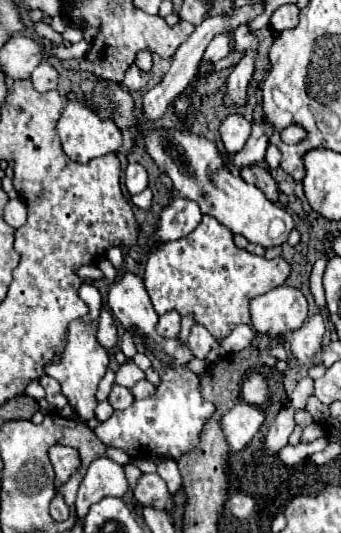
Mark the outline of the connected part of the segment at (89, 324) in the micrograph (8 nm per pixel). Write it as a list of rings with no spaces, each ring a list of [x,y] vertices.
[[[84,283],[80,287],[80,299],[88,305],[88,315],[76,319],[70,327],[68,327],[68,345],[62,351],[62,357],[58,363],[50,363],[46,365],[46,375],[54,377],[60,385],[62,385],[62,393],[68,399],[70,407],[76,413],[76,421],[78,423],[86,423],[88,419],[94,419],[94,409],[98,405],[96,401],[96,387],[100,383],[100,379],[104,377],[106,369],[108,369],[108,361],[110,355],[108,351],[98,343],[96,339],[96,331],[98,331],[98,319],[100,319],[100,309],[102,309],[102,297],[98,293],[98,289],[90,283]]]

